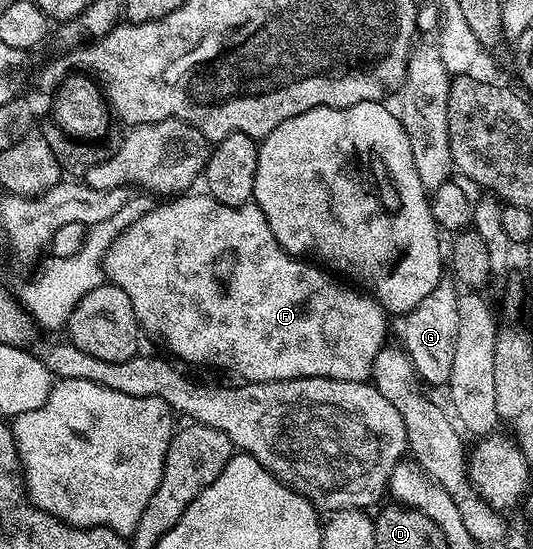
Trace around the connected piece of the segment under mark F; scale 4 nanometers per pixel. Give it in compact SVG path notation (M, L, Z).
M181 194L170 204L158 203L139 222L131 222L105 255L106 281L119 286L131 298L133 309L137 315L137 323L142 333L153 336L162 336L165 344L181 360L230 360L235 371L241 375L240 379L245 382L262 384L272 380L290 380L291 378L303 378L304 376L322 376L323 378L335 378L336 380L364 380L368 381L373 374L373 363L381 349L386 347L389 336L390 313L385 311L384 306L374 300L364 291L356 292L353 288L344 288L336 275L330 274L324 267L310 262L305 258L293 256L271 234L271 226L267 226L267 218L263 210L259 210L256 204L250 202L239 206L227 206L219 202L214 196L202 194L202 196L189 196L193 194Z

